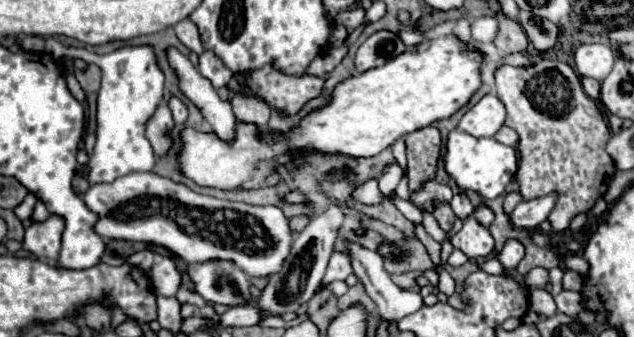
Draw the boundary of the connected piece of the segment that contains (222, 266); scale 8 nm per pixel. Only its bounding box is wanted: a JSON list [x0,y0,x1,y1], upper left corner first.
[189,262,251,306]

